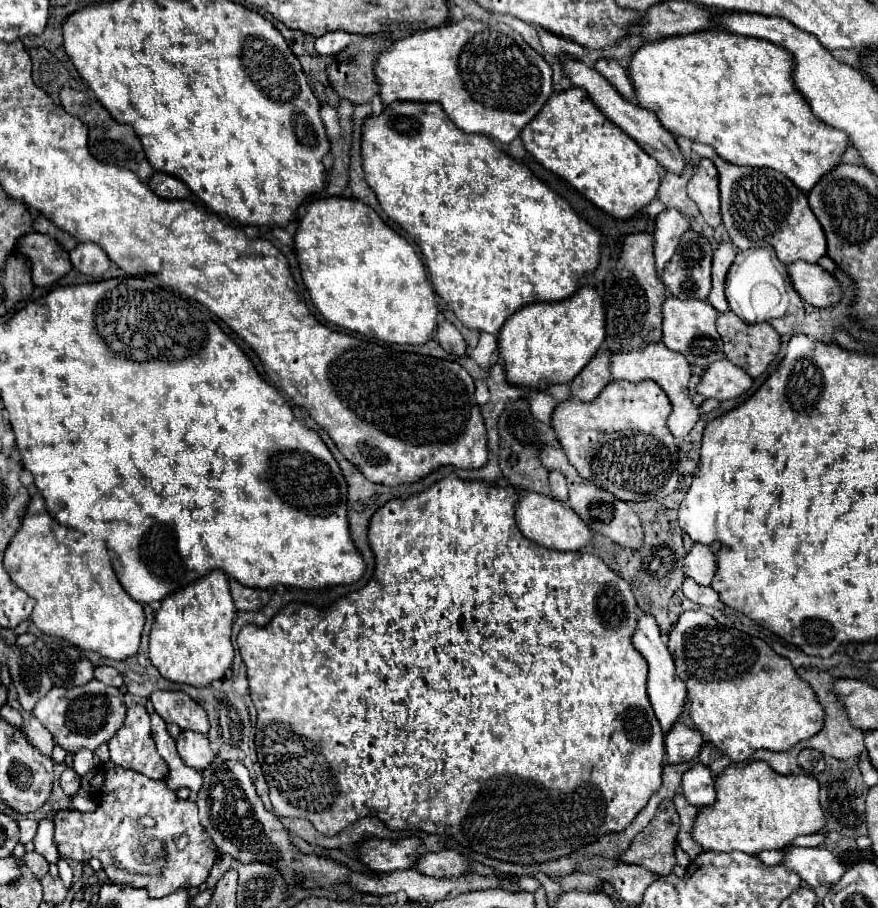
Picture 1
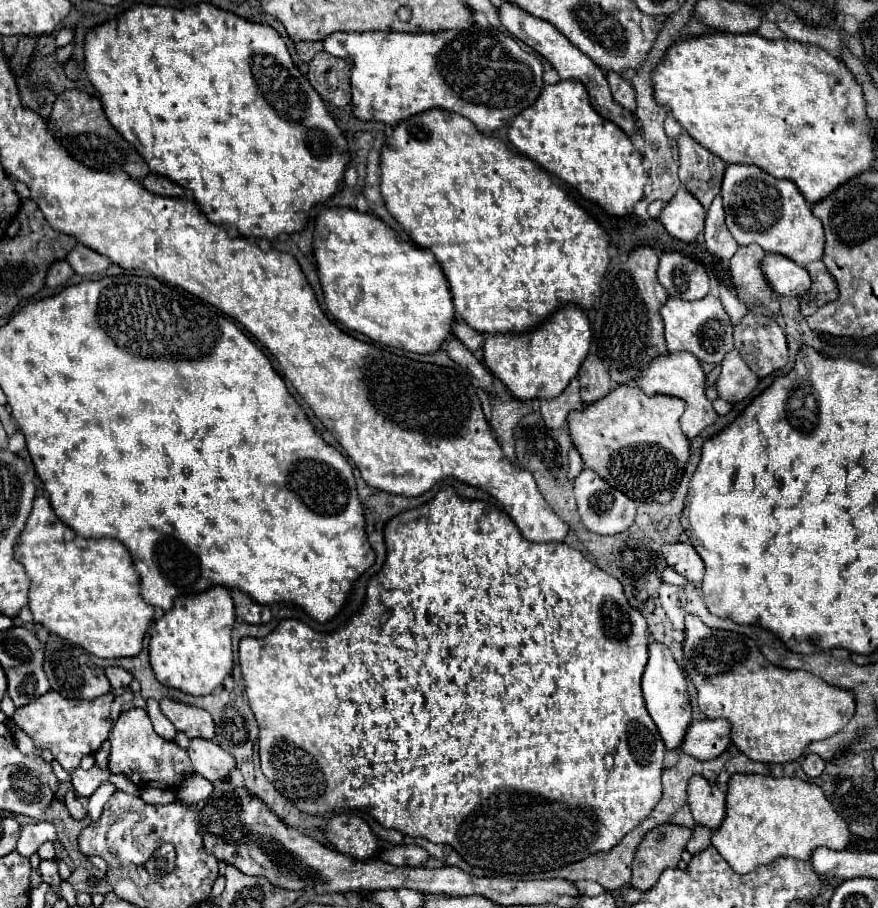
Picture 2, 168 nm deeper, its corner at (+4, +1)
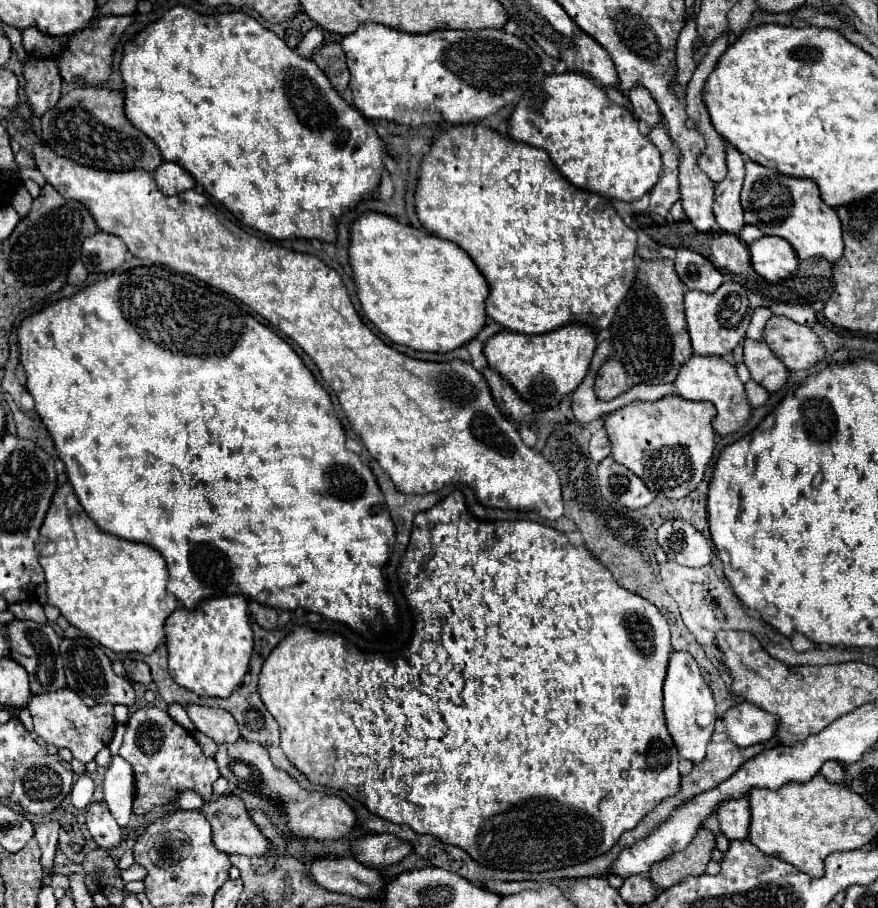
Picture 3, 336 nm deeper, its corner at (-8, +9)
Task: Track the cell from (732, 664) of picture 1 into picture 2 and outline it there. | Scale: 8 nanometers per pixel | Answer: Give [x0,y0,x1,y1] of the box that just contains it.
[685,615,855,763]

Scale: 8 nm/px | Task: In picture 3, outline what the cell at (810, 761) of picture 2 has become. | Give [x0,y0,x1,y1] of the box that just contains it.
[821,761,843,783]

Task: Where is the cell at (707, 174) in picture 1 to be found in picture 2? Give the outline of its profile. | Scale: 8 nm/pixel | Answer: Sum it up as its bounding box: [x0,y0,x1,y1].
[677,133,727,209]

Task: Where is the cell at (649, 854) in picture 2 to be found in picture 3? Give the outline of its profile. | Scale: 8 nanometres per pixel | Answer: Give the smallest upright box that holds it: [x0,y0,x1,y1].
[649,827,715,889]

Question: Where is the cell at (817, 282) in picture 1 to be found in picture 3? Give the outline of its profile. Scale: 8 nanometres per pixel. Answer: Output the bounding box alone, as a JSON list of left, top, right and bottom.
[749,235,799,281]

